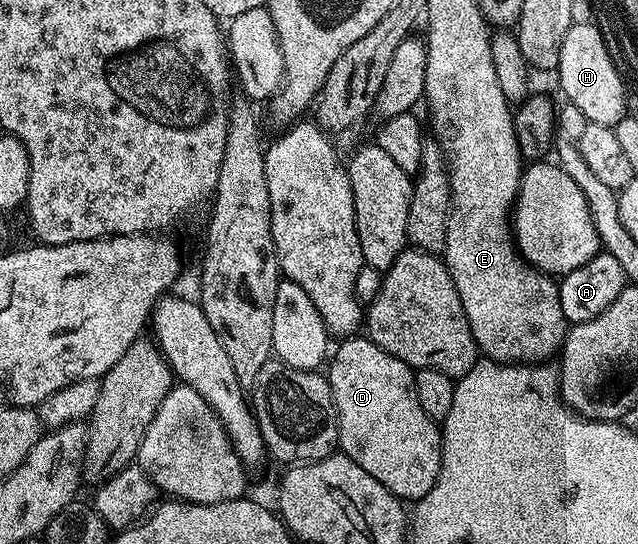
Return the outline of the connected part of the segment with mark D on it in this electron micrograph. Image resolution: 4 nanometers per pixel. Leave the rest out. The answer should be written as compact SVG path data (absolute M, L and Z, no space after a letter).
M369 337L358 338L343 338L328 363L330 392L338 411L338 447L399 499L425 499L442 464L439 424L420 409L411 367L384 353Z

